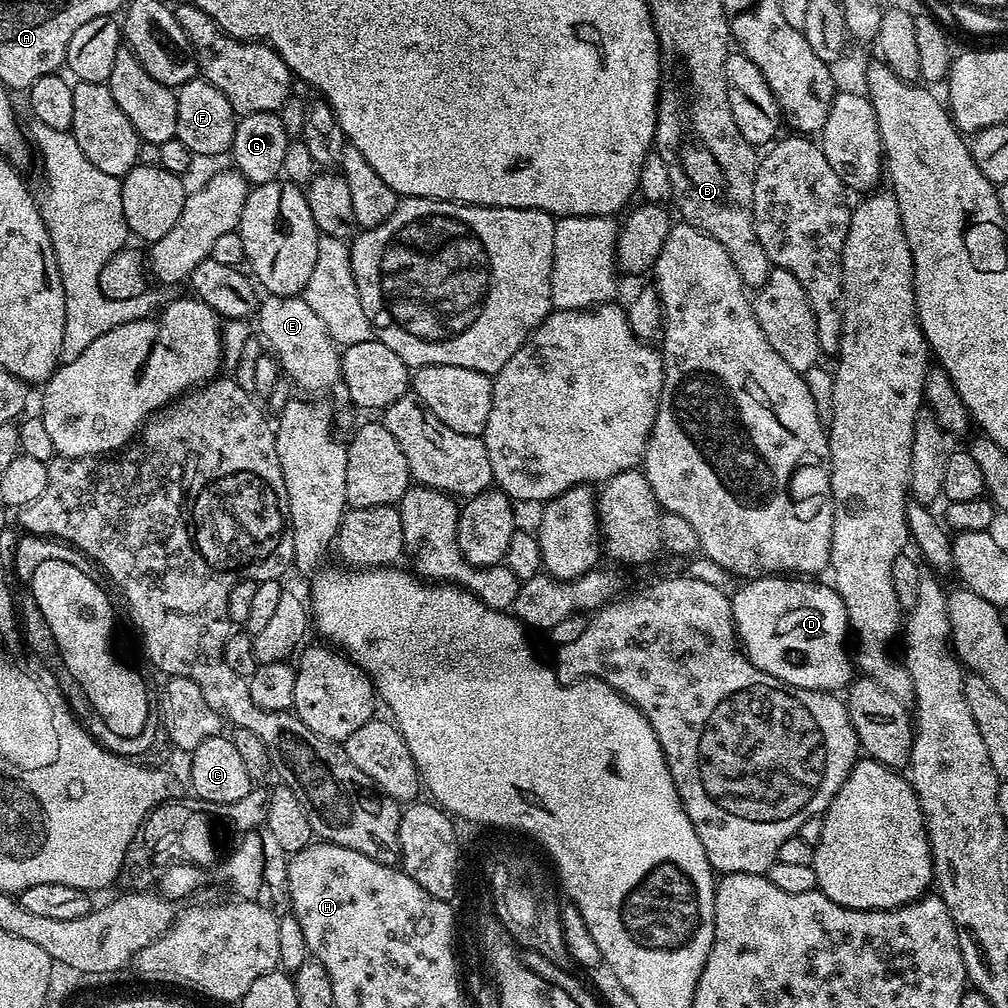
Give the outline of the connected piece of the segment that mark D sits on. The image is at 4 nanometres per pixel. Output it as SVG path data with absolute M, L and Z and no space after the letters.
M765 574L749 579L735 593L731 593L732 617L736 634L748 661L758 670L778 678L795 688L809 688L835 693L847 689L854 679L854 664L850 652L844 649L844 635L849 635L846 606L835 588L827 583L815 584L812 578L789 578L784 574Z

